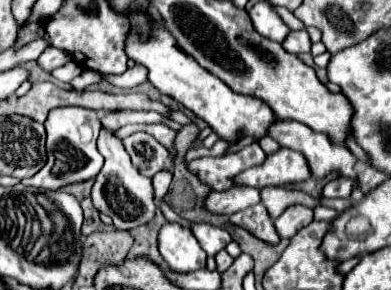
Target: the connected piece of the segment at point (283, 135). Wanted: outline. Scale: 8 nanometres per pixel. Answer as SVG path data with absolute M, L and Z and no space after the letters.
M275 121L269 125L267 135L273 137L277 143L281 143L281 147L289 147L289 149L303 153L309 159L309 167L311 167L313 179L316 181L325 178L331 171L339 171L345 177L355 177L353 167L355 167L357 159L351 155L351 151L343 143L333 143L329 139L329 135L325 135L325 133L317 133L299 121Z

